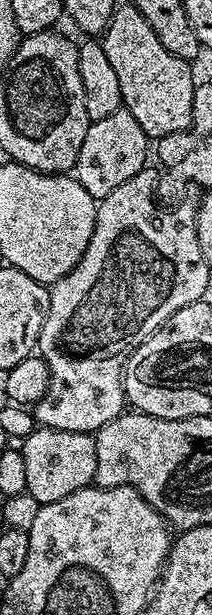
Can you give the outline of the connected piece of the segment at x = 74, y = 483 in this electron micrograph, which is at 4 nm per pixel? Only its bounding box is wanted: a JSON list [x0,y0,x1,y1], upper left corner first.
[20,426,96,504]

